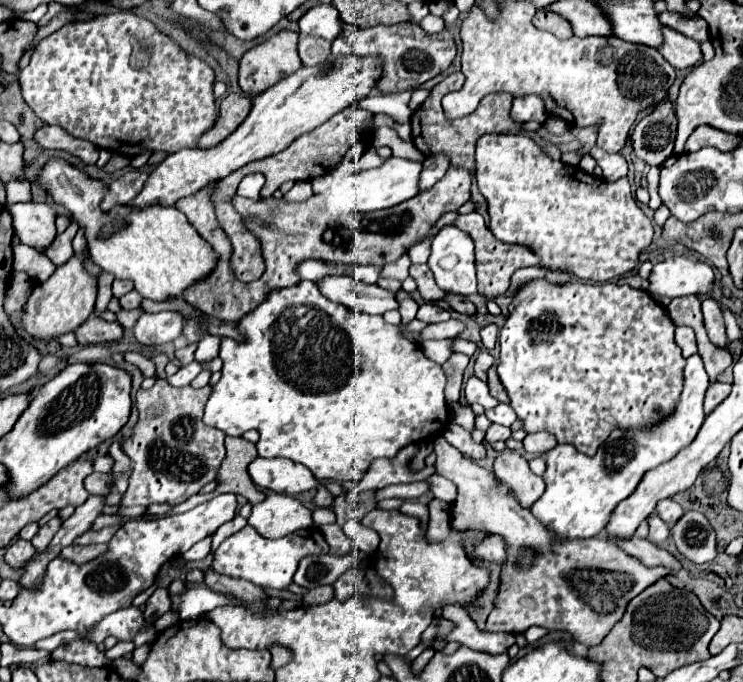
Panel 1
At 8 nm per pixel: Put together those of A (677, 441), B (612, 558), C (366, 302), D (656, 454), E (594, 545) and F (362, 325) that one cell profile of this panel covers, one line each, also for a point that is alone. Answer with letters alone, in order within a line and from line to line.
A D
B E
C
F

